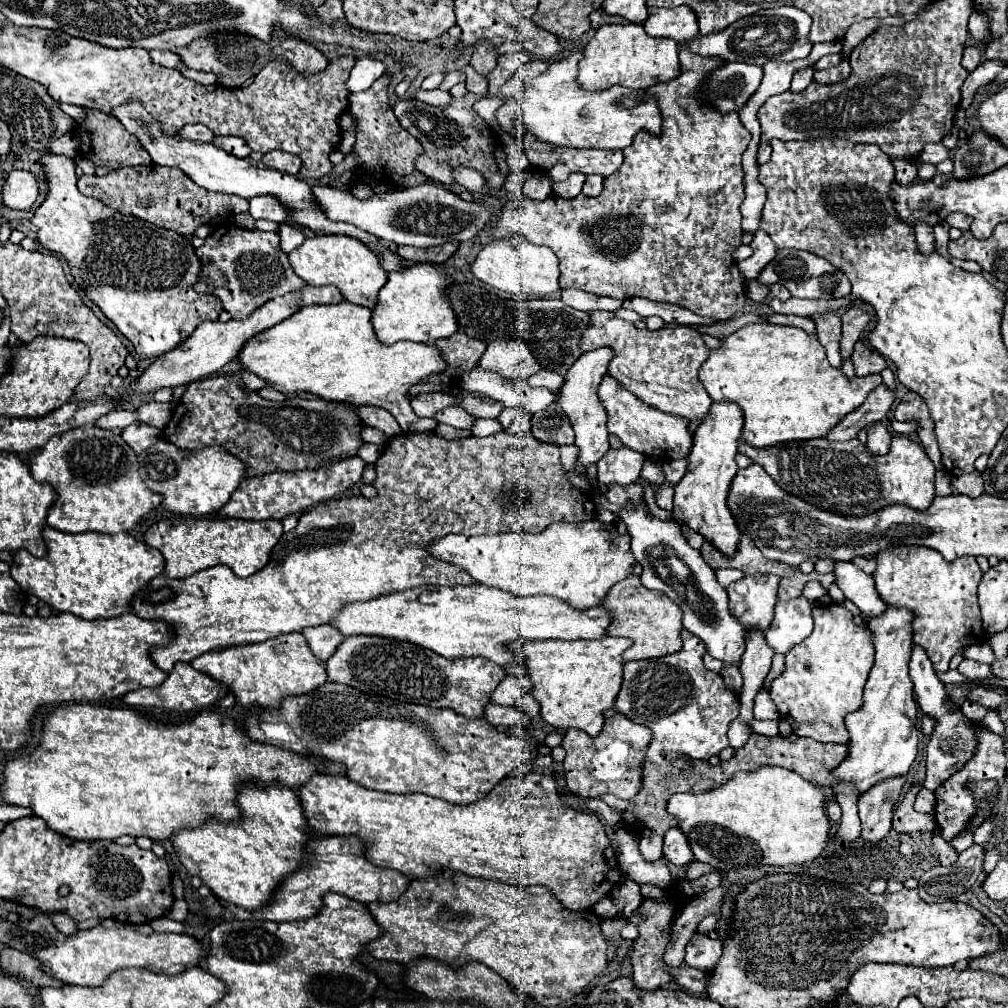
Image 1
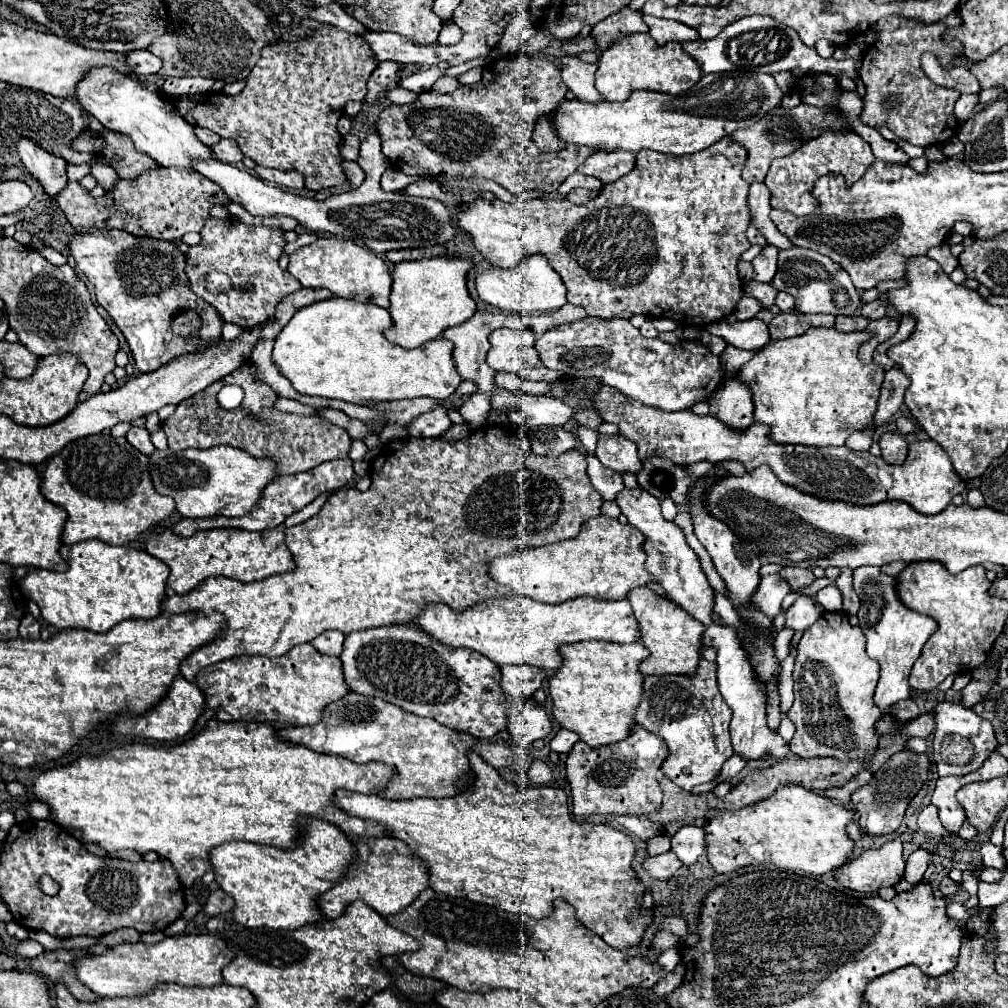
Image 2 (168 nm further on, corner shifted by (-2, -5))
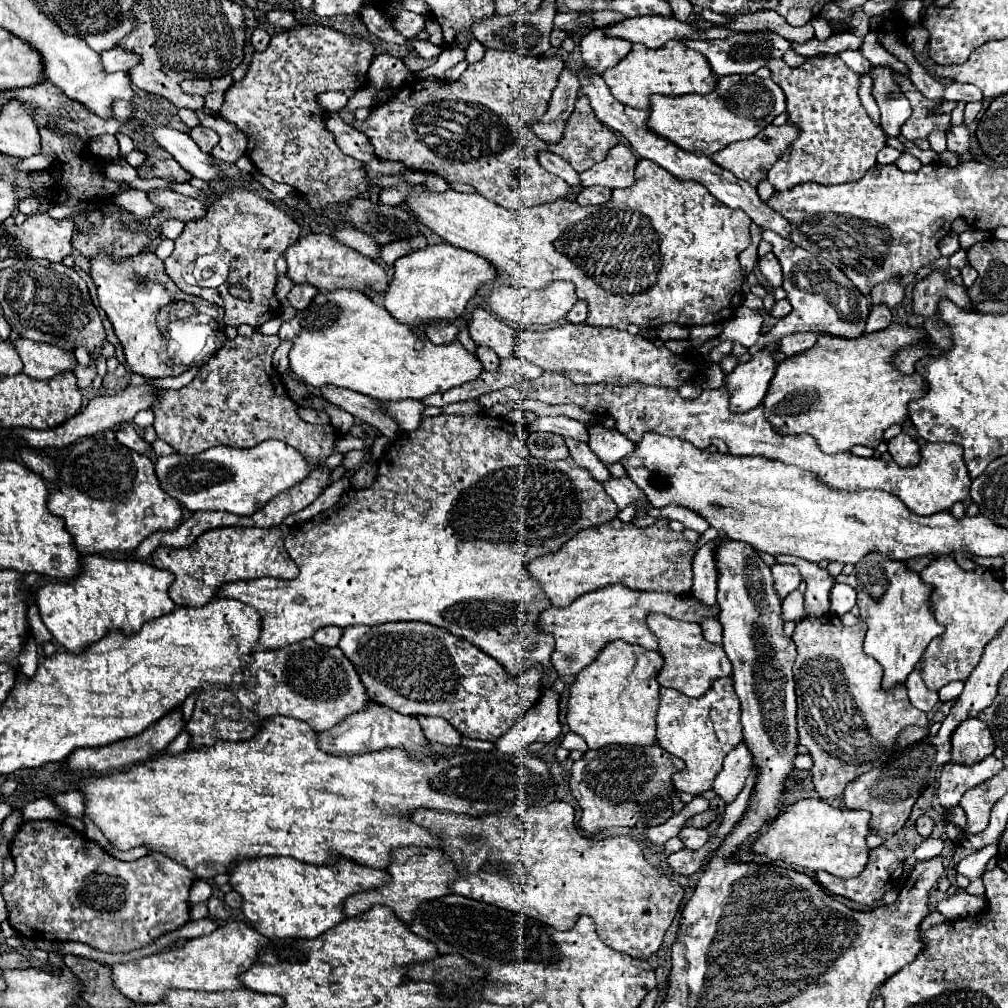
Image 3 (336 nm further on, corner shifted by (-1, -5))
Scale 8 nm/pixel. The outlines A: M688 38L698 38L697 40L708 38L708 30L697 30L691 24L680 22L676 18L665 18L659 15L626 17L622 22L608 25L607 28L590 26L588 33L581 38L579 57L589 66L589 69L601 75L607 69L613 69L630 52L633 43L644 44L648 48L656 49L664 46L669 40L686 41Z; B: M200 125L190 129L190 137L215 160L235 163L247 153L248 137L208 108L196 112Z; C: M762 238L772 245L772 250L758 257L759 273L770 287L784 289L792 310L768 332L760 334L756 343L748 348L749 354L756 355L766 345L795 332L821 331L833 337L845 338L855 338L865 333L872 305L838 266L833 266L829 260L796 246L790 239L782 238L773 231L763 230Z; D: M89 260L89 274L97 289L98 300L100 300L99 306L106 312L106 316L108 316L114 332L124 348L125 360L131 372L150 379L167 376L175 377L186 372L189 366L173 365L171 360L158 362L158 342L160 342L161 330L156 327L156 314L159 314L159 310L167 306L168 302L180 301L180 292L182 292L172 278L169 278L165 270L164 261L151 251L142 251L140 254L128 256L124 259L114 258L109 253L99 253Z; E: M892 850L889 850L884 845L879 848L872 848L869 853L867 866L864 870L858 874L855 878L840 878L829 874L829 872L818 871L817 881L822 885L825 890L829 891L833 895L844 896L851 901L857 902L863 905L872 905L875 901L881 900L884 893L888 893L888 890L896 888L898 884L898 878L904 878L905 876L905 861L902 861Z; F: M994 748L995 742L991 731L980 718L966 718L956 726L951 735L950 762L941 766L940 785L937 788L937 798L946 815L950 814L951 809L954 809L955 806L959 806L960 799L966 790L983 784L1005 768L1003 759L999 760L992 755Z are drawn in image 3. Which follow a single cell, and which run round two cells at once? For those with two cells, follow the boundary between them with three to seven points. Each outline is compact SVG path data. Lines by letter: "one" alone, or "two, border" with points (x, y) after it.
A: two, border (606, 28), (605, 31), (609, 35), (623, 38), (632, 43)
B: two, border (200, 125), (203, 124), (209, 127), (217, 134), (218, 140), (211, 153)
C: two, border (772, 251), (781, 268), (781, 286)
D: one
E: one
F: two, border (991, 755), (987, 755), (971, 765), (950, 763)

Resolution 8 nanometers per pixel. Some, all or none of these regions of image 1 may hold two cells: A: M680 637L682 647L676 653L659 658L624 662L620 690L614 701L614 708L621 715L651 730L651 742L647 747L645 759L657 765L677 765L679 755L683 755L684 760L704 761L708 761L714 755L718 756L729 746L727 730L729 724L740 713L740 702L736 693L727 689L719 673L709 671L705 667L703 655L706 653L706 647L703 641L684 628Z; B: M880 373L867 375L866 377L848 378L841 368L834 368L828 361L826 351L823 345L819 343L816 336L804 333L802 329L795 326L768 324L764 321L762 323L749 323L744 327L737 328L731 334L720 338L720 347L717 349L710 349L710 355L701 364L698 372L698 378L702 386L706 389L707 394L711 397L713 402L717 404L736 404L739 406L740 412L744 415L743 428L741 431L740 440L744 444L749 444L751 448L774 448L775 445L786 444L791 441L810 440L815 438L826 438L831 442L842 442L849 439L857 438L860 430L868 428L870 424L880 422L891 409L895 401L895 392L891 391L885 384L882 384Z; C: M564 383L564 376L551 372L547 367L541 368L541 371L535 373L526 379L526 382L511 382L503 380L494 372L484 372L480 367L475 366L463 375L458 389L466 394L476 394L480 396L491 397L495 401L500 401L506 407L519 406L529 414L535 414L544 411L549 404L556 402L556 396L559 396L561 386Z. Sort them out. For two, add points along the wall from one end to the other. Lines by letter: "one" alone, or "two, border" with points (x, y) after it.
A: one
B: two, border (881, 384), (878, 384), (859, 406), (839, 420), (826, 433), (826, 437)
C: two, border (526, 383), (532, 386), (542, 386), (555, 396)

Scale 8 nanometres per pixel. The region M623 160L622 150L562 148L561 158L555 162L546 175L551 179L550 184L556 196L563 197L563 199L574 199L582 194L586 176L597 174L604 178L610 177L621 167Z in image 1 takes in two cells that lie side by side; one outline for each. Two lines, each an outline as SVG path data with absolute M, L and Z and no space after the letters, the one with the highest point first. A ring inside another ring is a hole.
M562 148L559 161L546 174L553 181L565 181L571 172L584 173L585 176L597 174L610 177L623 164L622 150L573 149Z
M571 172L565 181L557 182L551 179L550 184L556 196L563 197L563 199L574 199L574 197L582 194L585 180L584 173Z

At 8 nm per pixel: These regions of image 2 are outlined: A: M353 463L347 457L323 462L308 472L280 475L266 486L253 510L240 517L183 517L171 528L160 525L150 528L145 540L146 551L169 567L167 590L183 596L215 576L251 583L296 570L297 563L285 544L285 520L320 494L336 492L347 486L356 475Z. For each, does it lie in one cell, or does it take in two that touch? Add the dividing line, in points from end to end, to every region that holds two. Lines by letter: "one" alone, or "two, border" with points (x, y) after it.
A: two, border (283, 524), (266, 530), (220, 527), (197, 531), (184, 537), (174, 533), (170, 528)

